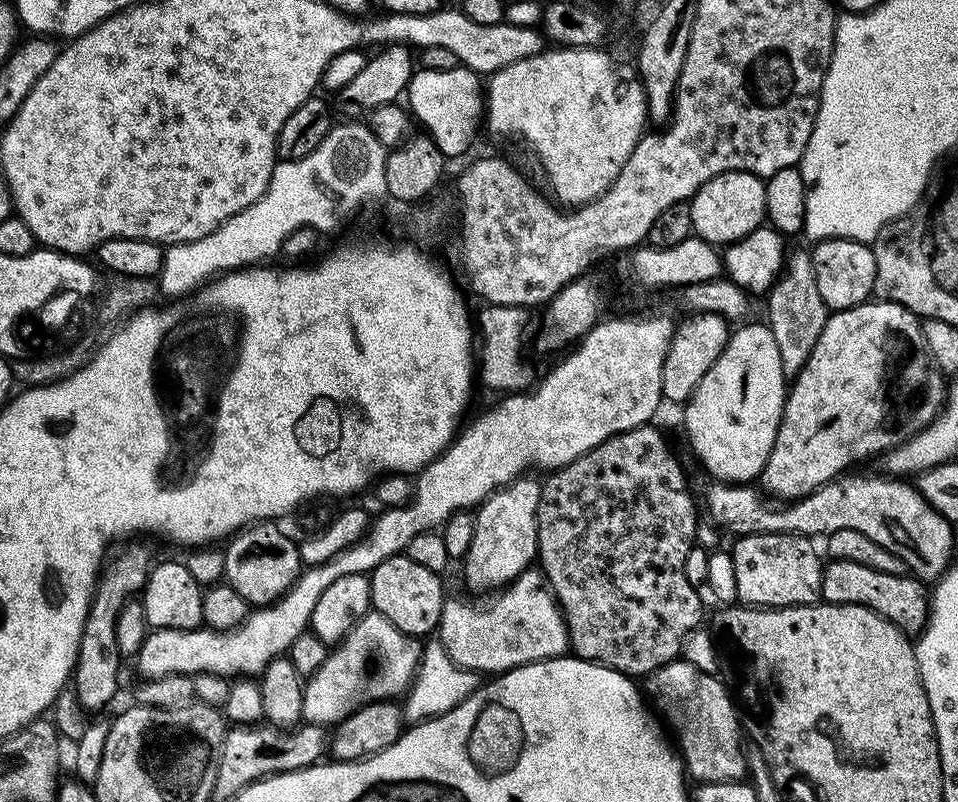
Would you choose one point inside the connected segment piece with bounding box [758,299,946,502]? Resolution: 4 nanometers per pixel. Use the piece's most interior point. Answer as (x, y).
(866, 385)

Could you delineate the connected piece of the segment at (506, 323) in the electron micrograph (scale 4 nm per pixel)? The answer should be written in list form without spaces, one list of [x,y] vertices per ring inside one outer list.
[[[488,304],[480,316],[478,328],[478,376],[500,394],[515,394],[531,389],[532,368],[524,361],[524,323],[530,316],[529,309]]]

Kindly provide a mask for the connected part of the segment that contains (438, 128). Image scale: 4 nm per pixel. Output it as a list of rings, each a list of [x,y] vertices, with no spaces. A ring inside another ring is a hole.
[[[463,66],[445,72],[413,71],[412,80],[408,83],[406,104],[415,123],[424,124],[423,131],[436,141],[445,158],[460,156],[471,146],[476,131],[482,128],[482,113],[486,108],[481,77]]]

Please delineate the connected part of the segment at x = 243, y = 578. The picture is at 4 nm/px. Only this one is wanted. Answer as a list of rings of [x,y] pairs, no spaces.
[[[276,522],[249,524],[223,545],[224,580],[252,606],[267,606],[280,599],[300,577],[300,545]]]

